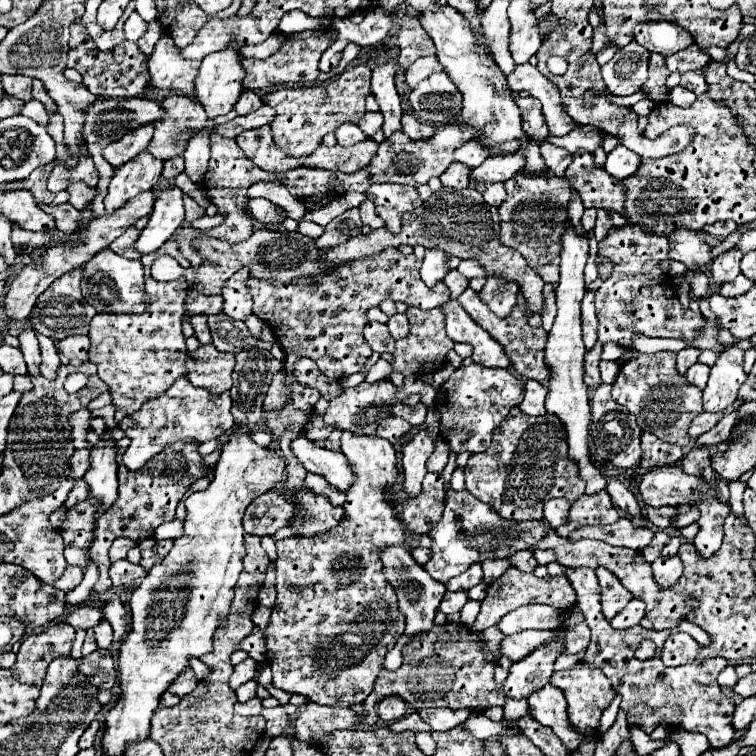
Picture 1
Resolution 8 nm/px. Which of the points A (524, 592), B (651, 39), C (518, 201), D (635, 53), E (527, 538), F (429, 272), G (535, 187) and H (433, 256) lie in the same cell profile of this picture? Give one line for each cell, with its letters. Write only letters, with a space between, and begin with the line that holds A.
A
B
C G
D
E
F H

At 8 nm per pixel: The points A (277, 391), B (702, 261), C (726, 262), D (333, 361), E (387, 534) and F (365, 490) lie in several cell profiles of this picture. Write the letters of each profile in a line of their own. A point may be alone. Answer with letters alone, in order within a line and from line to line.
A
B
C
D
E F

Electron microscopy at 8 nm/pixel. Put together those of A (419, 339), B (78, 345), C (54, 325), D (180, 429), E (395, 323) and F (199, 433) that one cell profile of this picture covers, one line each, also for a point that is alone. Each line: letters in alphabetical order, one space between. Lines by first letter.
A
B
C
D F
E

